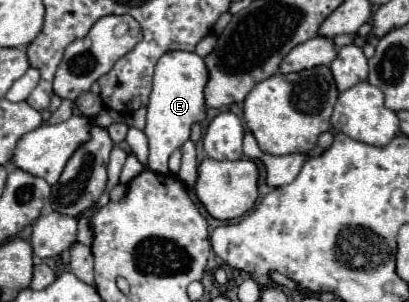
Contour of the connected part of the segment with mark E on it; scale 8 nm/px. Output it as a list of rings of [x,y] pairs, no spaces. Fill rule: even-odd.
[[[169,51],[165,53],[153,73],[153,91],[149,95],[147,103],[147,125],[143,133],[149,139],[149,169],[153,173],[169,173],[167,161],[169,155],[179,149],[187,139],[191,125],[195,121],[205,119],[205,97],[203,97],[203,87],[207,83],[207,67],[205,61],[197,53],[187,53],[187,51]]]

